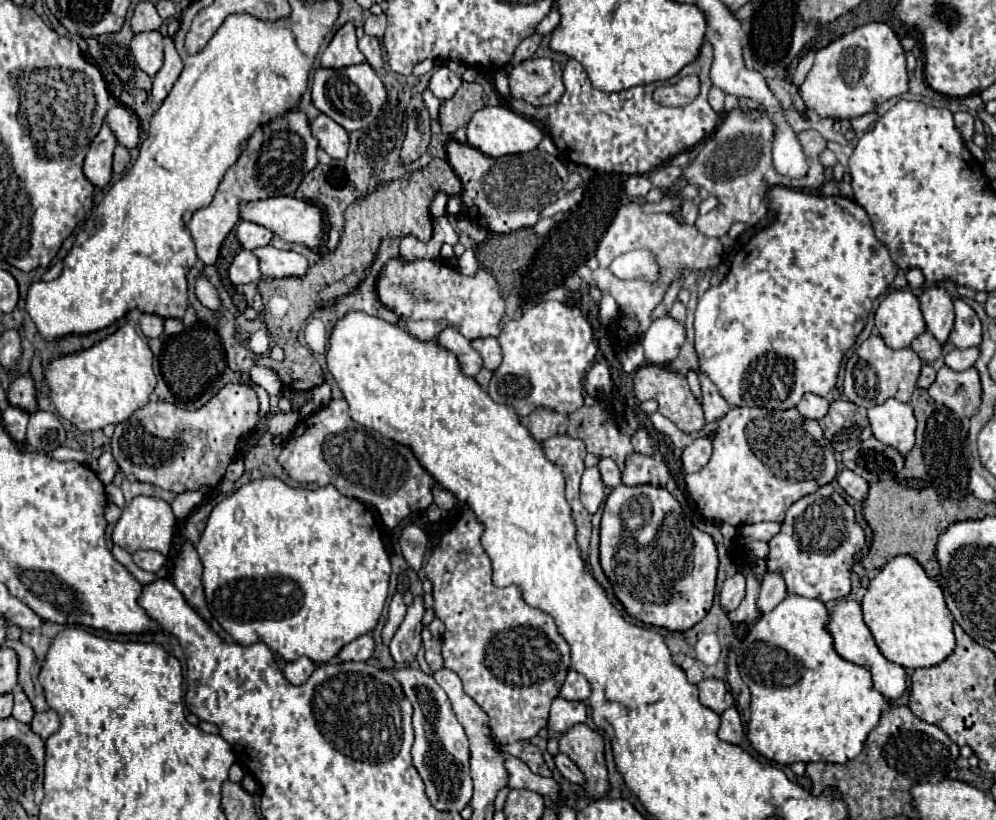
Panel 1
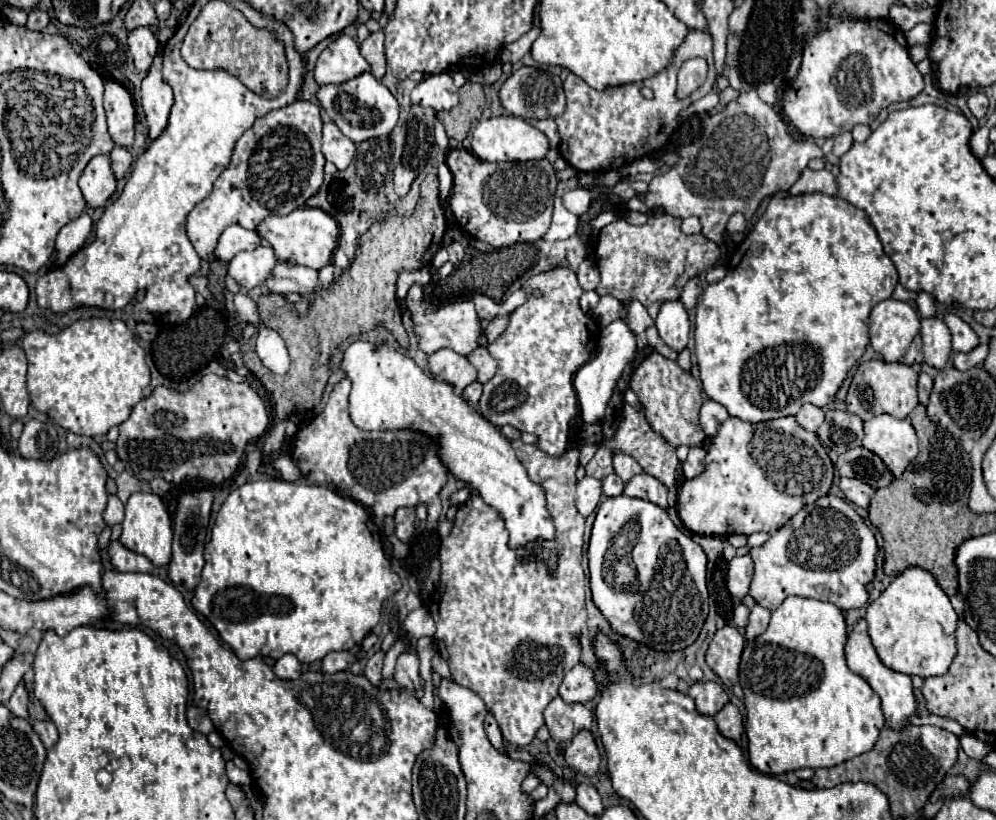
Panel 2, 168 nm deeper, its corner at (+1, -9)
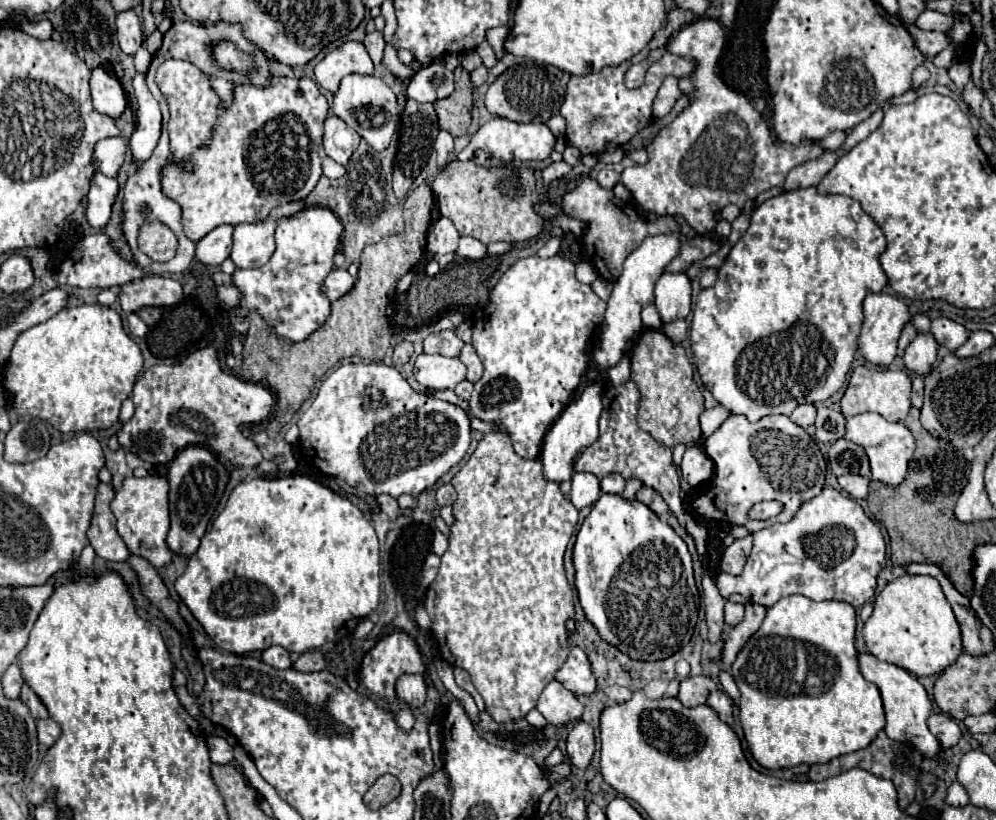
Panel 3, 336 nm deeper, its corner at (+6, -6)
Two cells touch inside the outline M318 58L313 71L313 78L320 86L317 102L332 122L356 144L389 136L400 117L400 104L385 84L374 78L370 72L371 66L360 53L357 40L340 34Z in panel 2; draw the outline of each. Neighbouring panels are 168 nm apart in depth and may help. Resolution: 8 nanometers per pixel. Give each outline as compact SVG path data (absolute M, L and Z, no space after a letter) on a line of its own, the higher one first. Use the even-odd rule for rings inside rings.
M340 34L335 41L331 41L318 58L313 71L313 78L320 87L345 83L345 81L358 77L361 73L370 72L371 69L365 57L360 53L360 45L357 40L345 34Z
M372 72L361 73L358 77L339 85L319 87L316 97L332 122L356 144L389 136L400 117L400 104L396 96L391 94L381 80L375 79Z

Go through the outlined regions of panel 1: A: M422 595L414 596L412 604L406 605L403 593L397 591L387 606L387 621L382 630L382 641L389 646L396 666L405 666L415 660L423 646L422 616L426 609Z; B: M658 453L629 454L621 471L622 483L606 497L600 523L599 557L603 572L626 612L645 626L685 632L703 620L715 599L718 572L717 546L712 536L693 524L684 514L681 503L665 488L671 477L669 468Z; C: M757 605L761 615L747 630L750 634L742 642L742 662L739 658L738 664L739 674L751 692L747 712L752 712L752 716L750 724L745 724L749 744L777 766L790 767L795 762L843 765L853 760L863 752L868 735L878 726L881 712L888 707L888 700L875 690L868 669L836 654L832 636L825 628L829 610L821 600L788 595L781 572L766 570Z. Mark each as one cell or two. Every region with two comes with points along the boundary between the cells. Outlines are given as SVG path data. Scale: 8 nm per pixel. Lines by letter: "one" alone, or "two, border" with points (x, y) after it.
A: two, border (407, 605), (405, 615), (389, 640), (388, 645)
B: two, border (622, 483), (627, 485), (653, 483), (664, 486)
C: two, border (788, 596), (784, 597), (768, 612), (761, 614)

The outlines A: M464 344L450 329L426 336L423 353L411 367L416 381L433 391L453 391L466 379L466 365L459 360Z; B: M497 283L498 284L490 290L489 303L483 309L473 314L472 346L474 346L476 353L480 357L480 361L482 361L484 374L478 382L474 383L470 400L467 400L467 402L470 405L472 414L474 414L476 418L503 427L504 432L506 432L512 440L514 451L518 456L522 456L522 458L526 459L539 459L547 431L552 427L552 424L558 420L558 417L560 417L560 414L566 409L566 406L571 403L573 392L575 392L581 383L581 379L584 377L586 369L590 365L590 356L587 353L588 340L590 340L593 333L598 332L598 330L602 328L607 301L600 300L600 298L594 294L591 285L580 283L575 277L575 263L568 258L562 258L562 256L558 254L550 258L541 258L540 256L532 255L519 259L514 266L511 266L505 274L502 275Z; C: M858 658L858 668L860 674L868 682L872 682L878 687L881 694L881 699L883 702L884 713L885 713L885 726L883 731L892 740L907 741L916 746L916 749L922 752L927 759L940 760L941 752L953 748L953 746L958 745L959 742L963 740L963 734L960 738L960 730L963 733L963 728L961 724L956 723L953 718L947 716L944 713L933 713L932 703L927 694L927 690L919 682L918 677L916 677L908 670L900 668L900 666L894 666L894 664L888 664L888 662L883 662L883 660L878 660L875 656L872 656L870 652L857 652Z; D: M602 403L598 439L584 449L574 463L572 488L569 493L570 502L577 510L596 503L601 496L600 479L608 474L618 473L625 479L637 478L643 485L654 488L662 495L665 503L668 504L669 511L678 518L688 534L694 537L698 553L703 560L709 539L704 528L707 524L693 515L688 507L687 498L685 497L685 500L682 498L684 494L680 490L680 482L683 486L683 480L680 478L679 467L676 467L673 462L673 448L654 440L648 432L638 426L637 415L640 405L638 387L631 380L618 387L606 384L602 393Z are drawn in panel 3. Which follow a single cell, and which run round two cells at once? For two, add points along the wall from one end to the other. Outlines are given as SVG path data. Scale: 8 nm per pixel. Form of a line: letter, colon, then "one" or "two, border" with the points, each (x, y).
A: two, border (423, 353), (439, 353), (458, 357)
B: one
C: two, border (932, 712), (928, 716), (926, 724), (929, 732), (939, 742), (941, 751)
D: two, border (573, 473), (575, 471), (589, 471), (599, 479)

